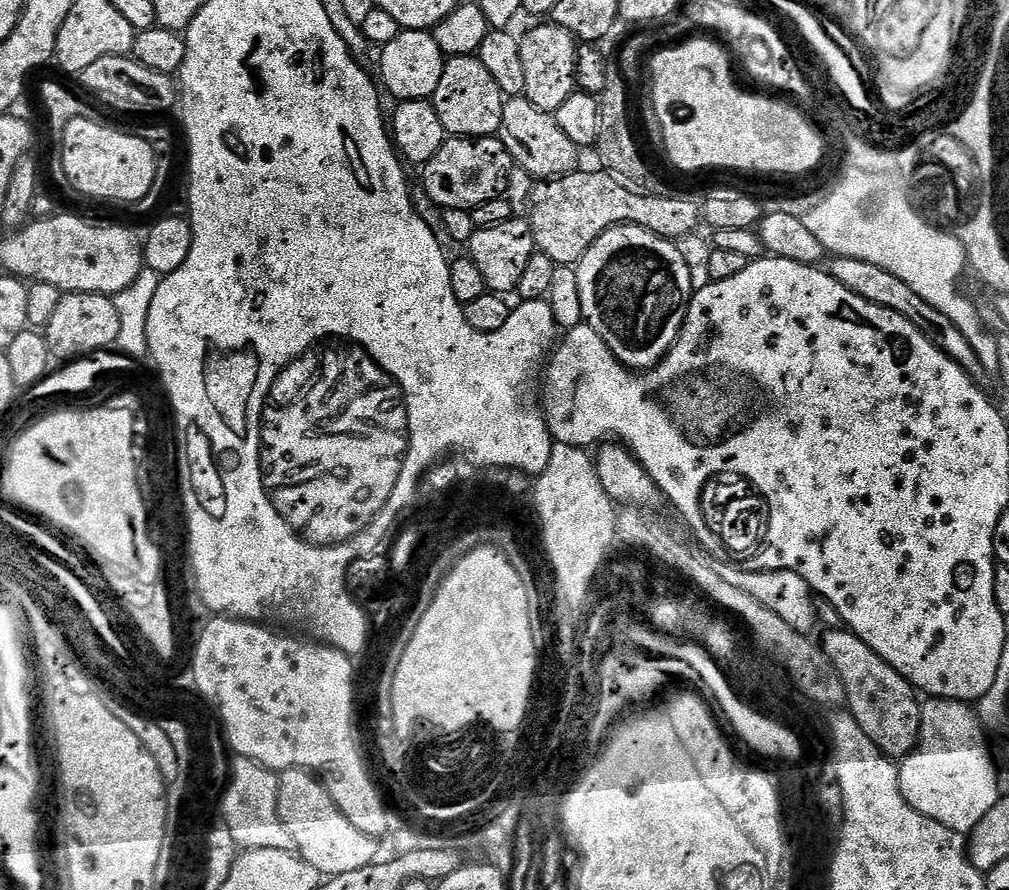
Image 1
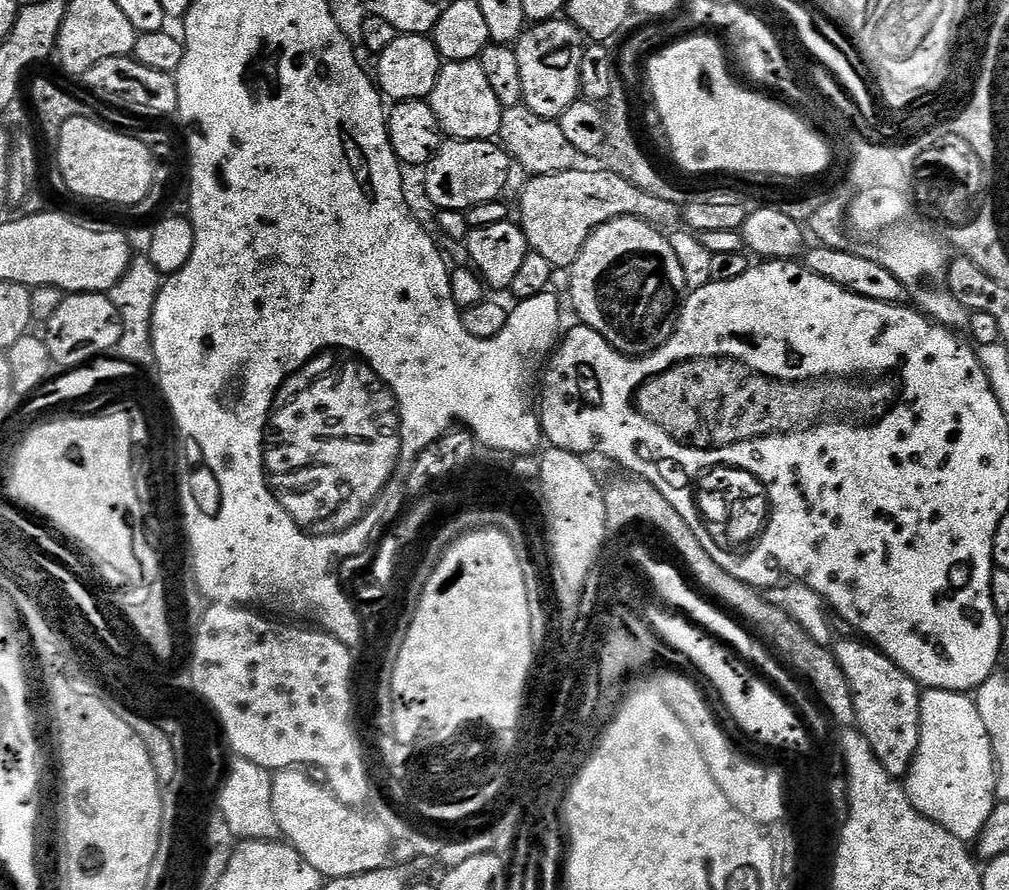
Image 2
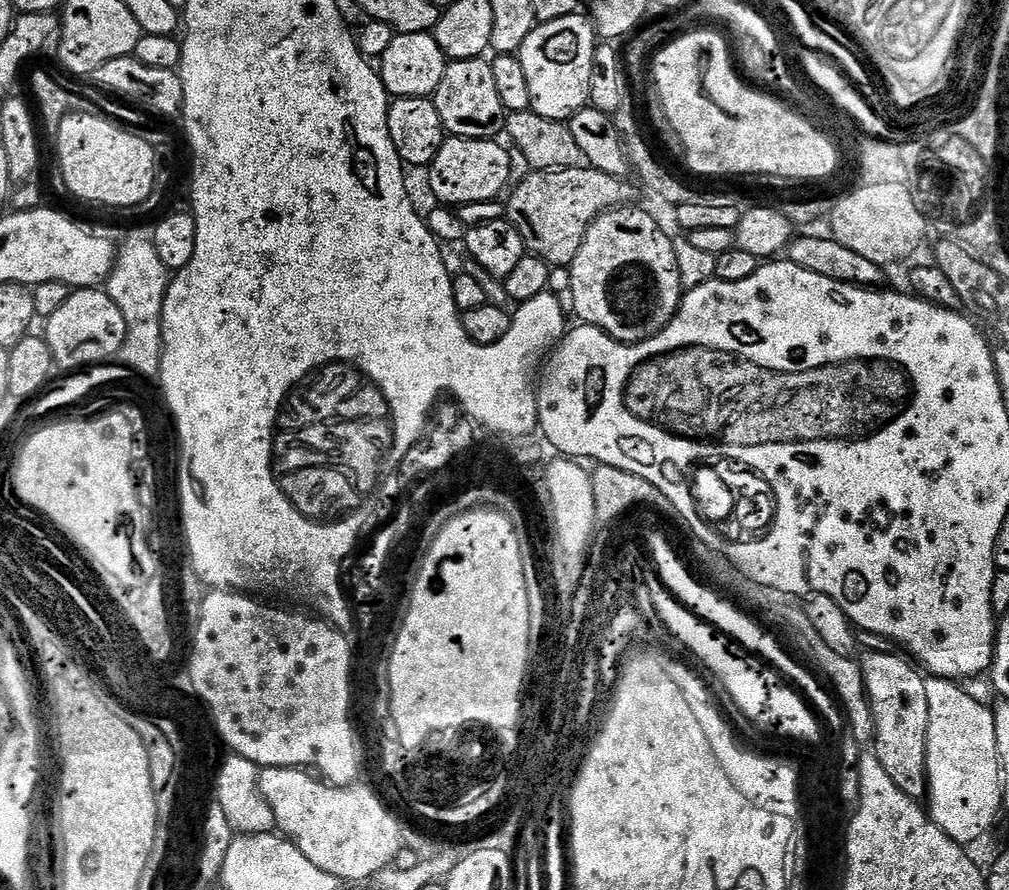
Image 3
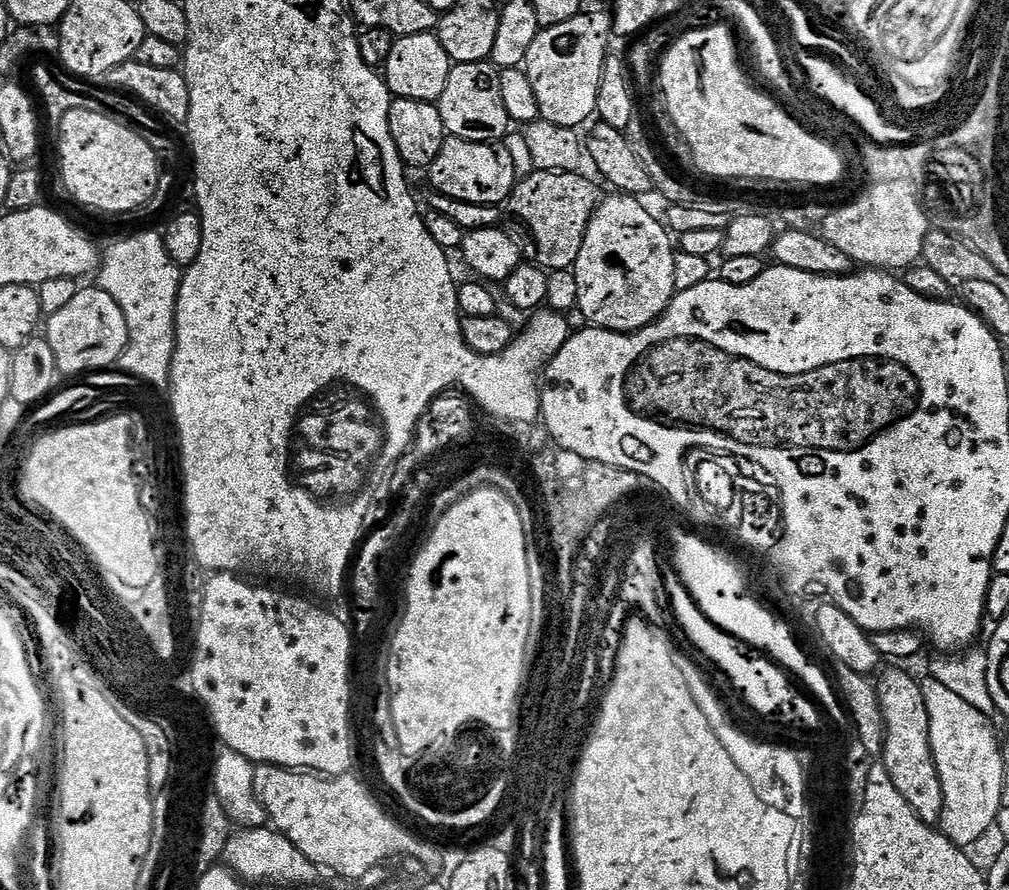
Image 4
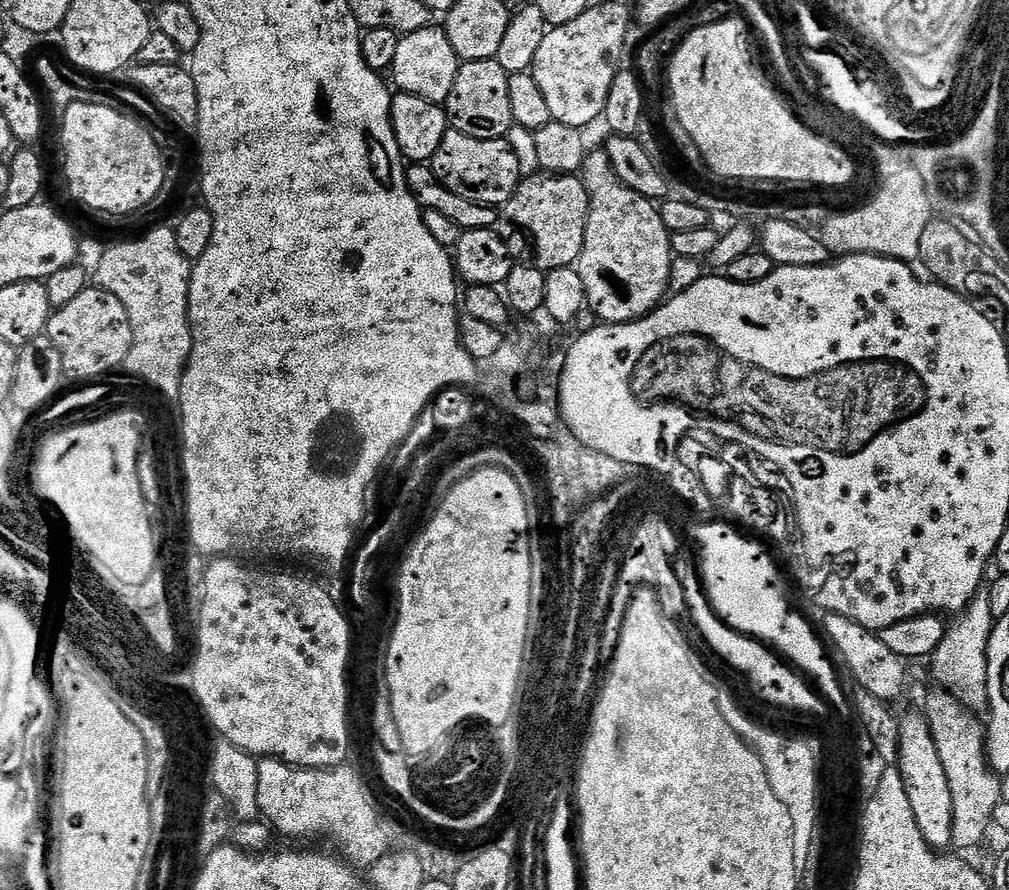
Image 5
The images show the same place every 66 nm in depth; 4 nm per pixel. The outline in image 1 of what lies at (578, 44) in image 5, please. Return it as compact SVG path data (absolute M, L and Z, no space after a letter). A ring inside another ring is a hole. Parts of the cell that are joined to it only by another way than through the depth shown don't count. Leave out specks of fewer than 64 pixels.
M540 22L537 28L529 30L525 36L519 37L520 53L522 54L522 71L526 74L526 86L523 95L534 106L538 106L538 110L543 112L551 112L555 114L558 106L562 106L562 102L570 96L572 92L577 91L576 86L576 50L578 40L565 29L560 28L553 22Z

